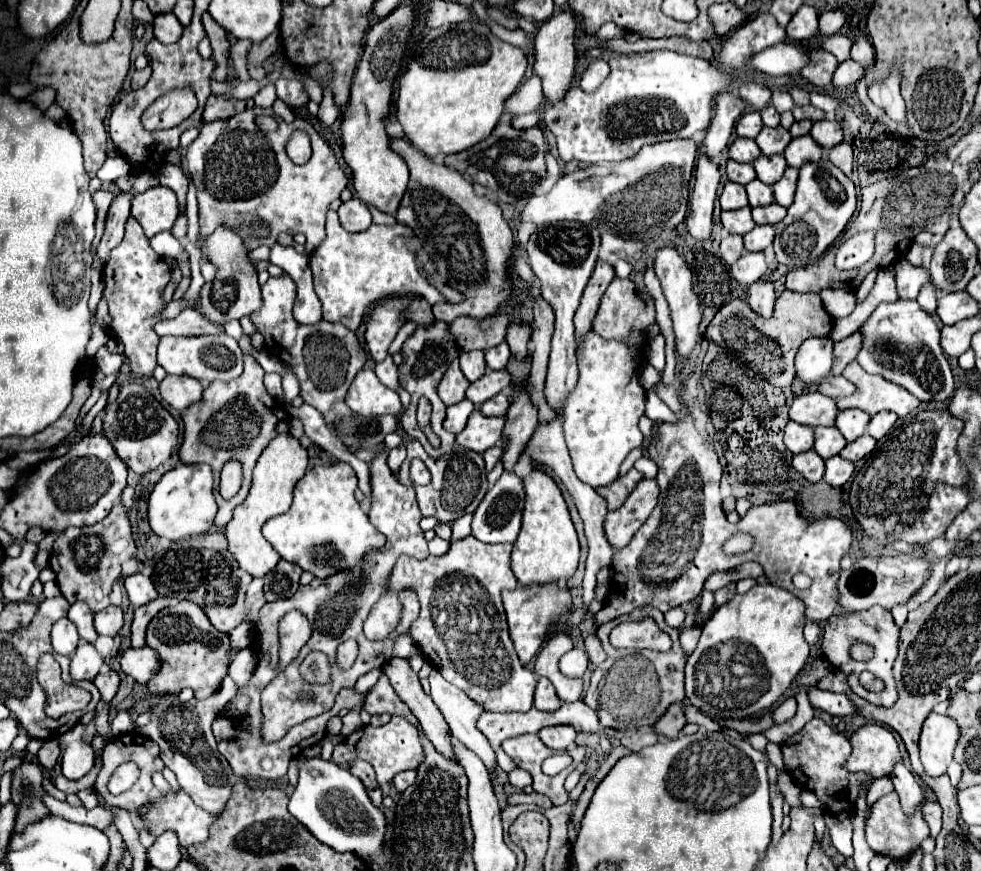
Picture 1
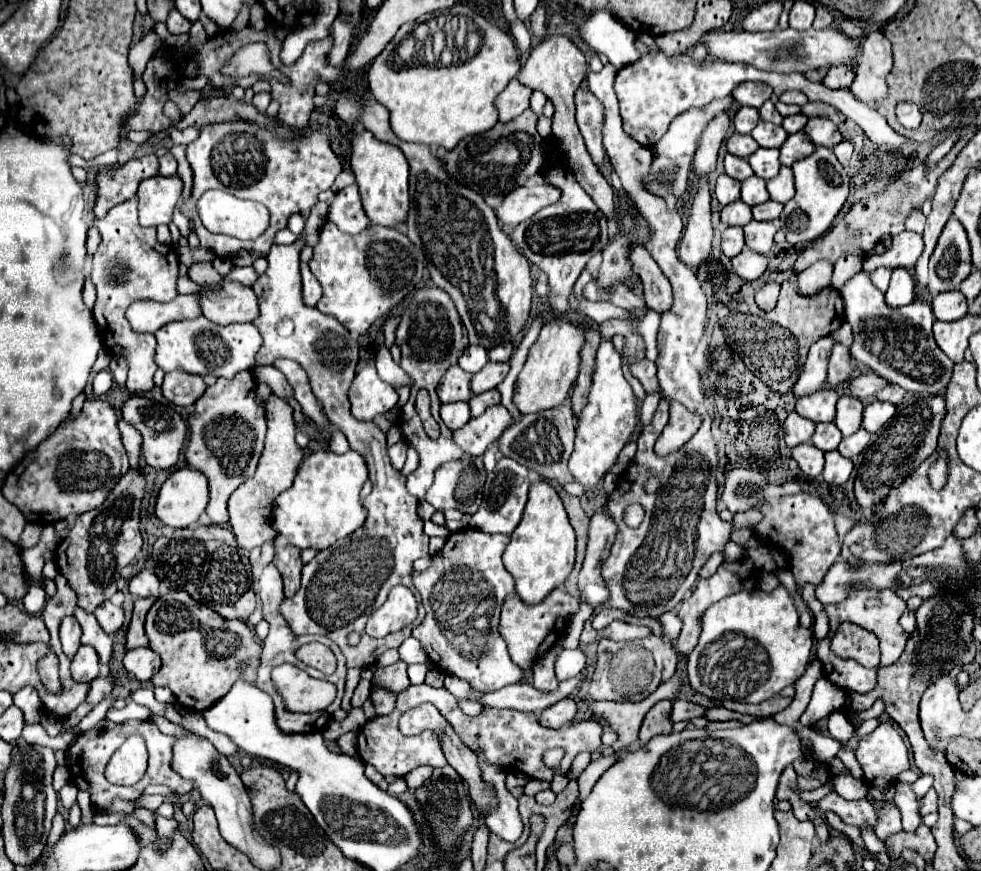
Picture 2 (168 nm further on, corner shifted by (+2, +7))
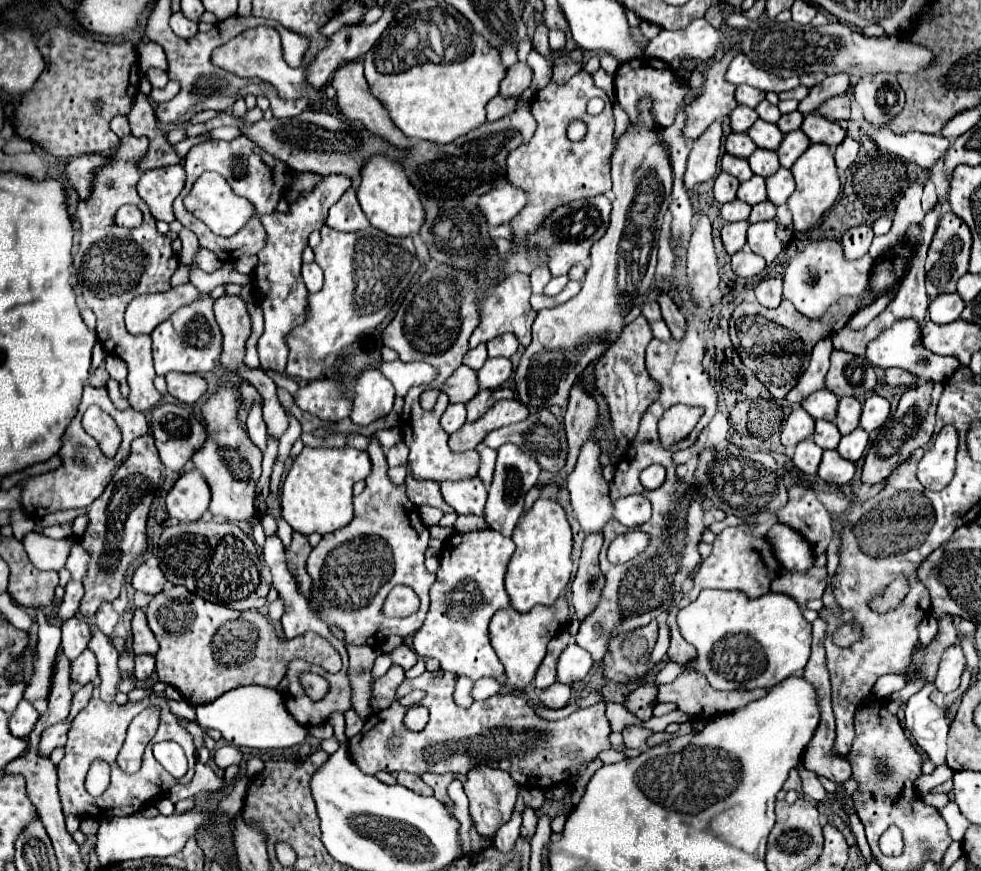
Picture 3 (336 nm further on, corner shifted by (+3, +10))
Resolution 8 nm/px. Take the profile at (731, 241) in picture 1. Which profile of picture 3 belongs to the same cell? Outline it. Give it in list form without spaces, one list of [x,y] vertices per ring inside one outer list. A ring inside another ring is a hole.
[[[746,221],[726,223],[724,225],[724,229],[722,229],[722,241],[724,241],[724,247],[726,247],[728,255],[734,255],[736,251],[744,249],[744,245],[746,245],[746,229],[748,229]]]

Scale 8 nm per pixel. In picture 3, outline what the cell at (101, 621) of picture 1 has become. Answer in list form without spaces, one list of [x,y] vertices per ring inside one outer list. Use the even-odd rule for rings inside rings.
[[[102,603],[100,609],[98,609],[96,615],[94,615],[94,621],[96,621],[98,629],[100,629],[104,635],[108,635],[108,637],[112,635],[118,619],[120,619],[120,615],[114,611],[114,607],[112,607],[110,603]]]

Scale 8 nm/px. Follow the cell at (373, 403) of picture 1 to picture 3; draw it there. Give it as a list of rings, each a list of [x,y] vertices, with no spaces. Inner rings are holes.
[[[366,369],[354,387],[354,411],[350,421],[354,425],[370,425],[386,417],[394,405],[394,387],[378,369]]]

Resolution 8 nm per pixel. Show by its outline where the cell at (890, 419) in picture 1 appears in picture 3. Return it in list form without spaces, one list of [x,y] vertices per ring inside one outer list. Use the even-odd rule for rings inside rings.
[[[872,395],[866,399],[864,407],[862,407],[862,417],[860,417],[860,427],[864,431],[874,431],[878,429],[890,415],[890,403],[880,397],[880,395]]]

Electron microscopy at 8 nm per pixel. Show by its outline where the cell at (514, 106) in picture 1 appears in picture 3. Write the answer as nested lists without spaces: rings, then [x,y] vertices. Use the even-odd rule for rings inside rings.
[[[496,95],[496,97],[490,99],[490,103],[486,105],[488,121],[496,121],[496,119],[502,119],[504,115],[512,113],[512,111],[514,111],[514,105],[516,105],[516,99],[506,99],[506,97],[502,97],[502,95]]]

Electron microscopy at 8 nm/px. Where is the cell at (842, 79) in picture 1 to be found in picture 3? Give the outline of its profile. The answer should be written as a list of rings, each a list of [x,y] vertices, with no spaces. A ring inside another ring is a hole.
[[[842,73],[840,75],[830,75],[822,83],[818,83],[816,87],[810,89],[808,97],[800,101],[798,111],[804,113],[804,115],[814,113],[824,101],[828,101],[828,99],[832,99],[836,95],[844,95],[848,91],[848,87],[850,87],[848,75],[842,75]]]

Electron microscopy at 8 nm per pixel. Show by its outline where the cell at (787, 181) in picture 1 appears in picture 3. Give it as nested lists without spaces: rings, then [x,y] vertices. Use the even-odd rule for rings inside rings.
[[[780,167],[772,177],[766,179],[768,185],[768,199],[778,207],[784,205],[788,201],[788,197],[794,193],[796,183],[794,183],[794,175],[790,169]]]

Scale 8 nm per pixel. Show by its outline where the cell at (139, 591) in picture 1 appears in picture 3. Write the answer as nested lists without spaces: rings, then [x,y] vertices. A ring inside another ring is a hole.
[[[153,554],[147,562],[140,565],[134,573],[134,579],[132,579],[132,587],[138,589],[138,591],[144,591],[144,593],[150,593],[150,595],[156,595],[164,589],[167,579],[160,569],[160,559]]]

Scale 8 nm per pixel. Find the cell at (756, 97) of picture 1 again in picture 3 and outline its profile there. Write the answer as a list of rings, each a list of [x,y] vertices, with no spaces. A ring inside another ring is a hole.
[[[740,85],[738,89],[736,89],[736,101],[740,103],[740,105],[746,105],[746,107],[756,107],[762,99],[764,99],[764,91],[760,91],[760,89],[756,89],[756,87],[750,87],[750,85]]]

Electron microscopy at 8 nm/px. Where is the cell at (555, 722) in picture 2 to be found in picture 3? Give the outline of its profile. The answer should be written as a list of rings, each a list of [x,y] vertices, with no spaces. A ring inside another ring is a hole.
[[[554,683],[552,687],[540,691],[538,699],[544,707],[550,707],[550,709],[562,709],[572,697],[572,689],[568,685],[562,685],[562,683]]]

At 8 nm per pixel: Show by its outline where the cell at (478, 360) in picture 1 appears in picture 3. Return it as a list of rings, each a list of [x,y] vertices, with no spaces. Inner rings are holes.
[[[482,343],[482,345],[470,349],[470,351],[464,355],[464,365],[472,367],[474,371],[478,371],[478,369],[484,365],[486,359],[488,359],[488,355],[486,355],[486,345]]]

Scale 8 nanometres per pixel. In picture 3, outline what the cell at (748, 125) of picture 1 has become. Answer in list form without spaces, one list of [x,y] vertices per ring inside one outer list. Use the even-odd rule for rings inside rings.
[[[738,105],[738,107],[730,113],[732,131],[740,131],[740,133],[744,133],[744,131],[748,131],[748,129],[754,125],[756,119],[758,119],[758,113],[756,113],[754,109]]]

